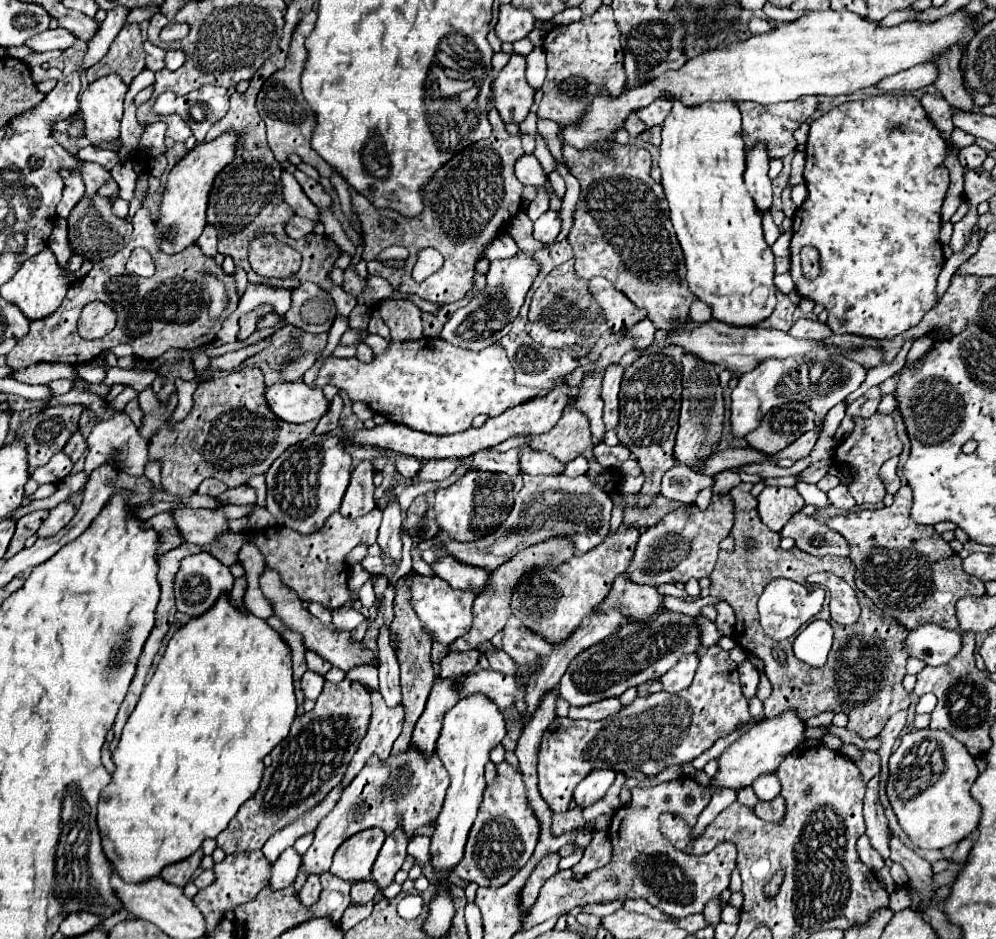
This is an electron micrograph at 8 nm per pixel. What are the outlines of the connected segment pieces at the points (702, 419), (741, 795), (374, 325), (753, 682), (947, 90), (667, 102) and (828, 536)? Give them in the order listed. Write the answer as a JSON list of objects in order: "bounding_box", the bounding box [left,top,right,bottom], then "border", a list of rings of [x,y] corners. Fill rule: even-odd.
[{"bounding_box":[675,353,725,467],"border":[[[683,353],[681,363],[683,363],[683,403],[675,441],[675,457],[685,465],[695,467],[699,459],[707,457],[717,449],[721,437],[725,401],[723,401],[723,387],[719,385],[717,377],[717,367],[713,363],[707,363],[691,353]]]},{"bounding_box":[737,785,757,807],"border":[[[751,785],[741,787],[741,789],[737,791],[737,801],[739,801],[739,803],[745,803],[745,805],[749,805],[749,807],[755,807],[755,803],[757,803],[757,795],[755,795],[753,787],[751,787]]]},{"bounding_box":[369,309,391,341],"border":[[[373,309],[370,313],[369,333],[377,333],[387,341],[391,340],[390,329],[384,323],[380,313],[377,313],[377,309]]]},{"bounding_box":[739,659,759,699],"border":[[[745,659],[741,665],[739,665],[739,675],[741,675],[741,687],[743,687],[743,695],[749,699],[755,695],[757,691],[757,683],[759,683],[759,673],[755,671],[753,663],[749,659]]]},{"bounding_box":[935,49,975,113],"border":[[[951,49],[947,57],[939,57],[939,61],[935,61],[939,69],[943,69],[943,73],[939,73],[939,81],[935,81],[935,87],[941,91],[941,95],[949,101],[951,107],[971,113],[975,111],[975,103],[971,91],[965,87],[963,81],[961,57],[963,49]]]},{"bounding_box":[637,95,671,127],"border":[[[661,95],[657,97],[651,105],[643,107],[637,111],[637,117],[647,125],[647,127],[653,127],[653,125],[661,125],[665,121],[665,117],[669,115],[671,111],[671,99],[667,95]]]},{"bounding_box":[781,511,849,557],"border":[[[801,511],[795,513],[789,519],[789,523],[781,529],[781,537],[793,537],[801,551],[817,555],[817,557],[823,557],[823,555],[847,557],[849,555],[849,545],[839,533],[833,533],[833,529],[829,529],[825,523]]]}]

